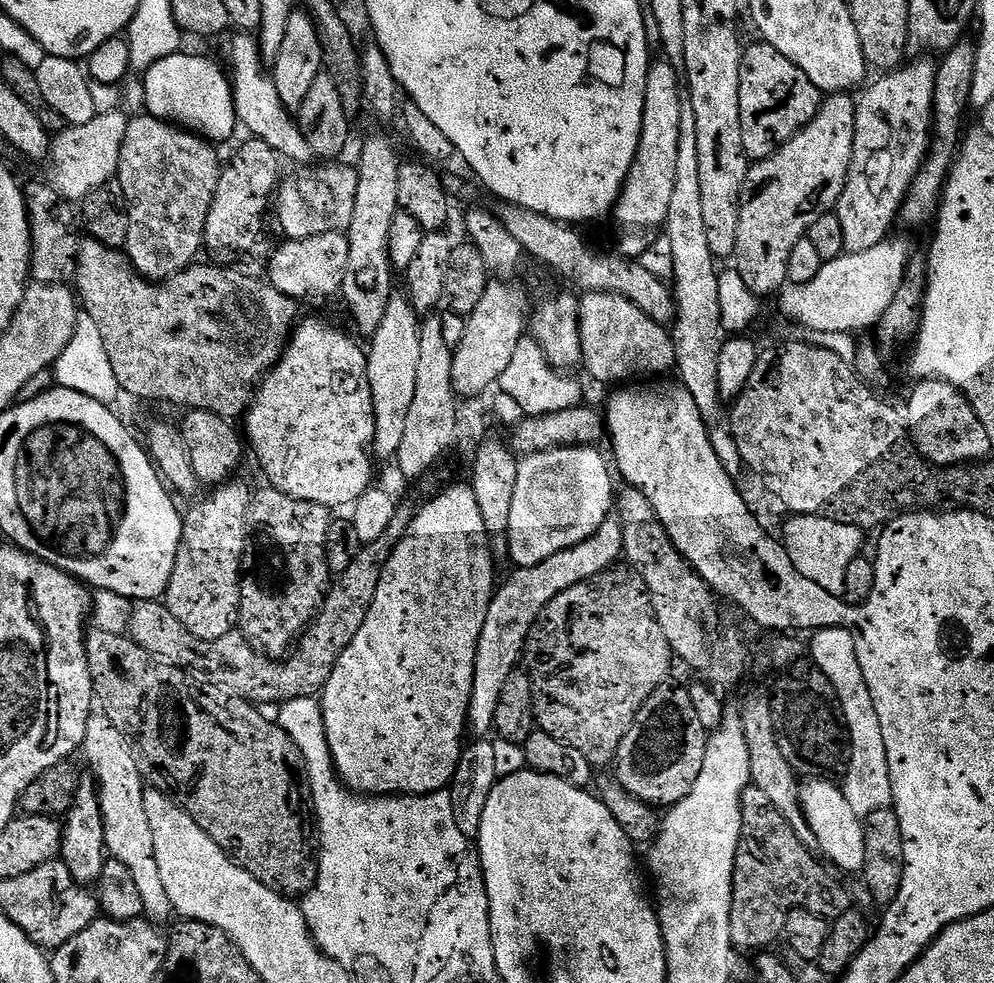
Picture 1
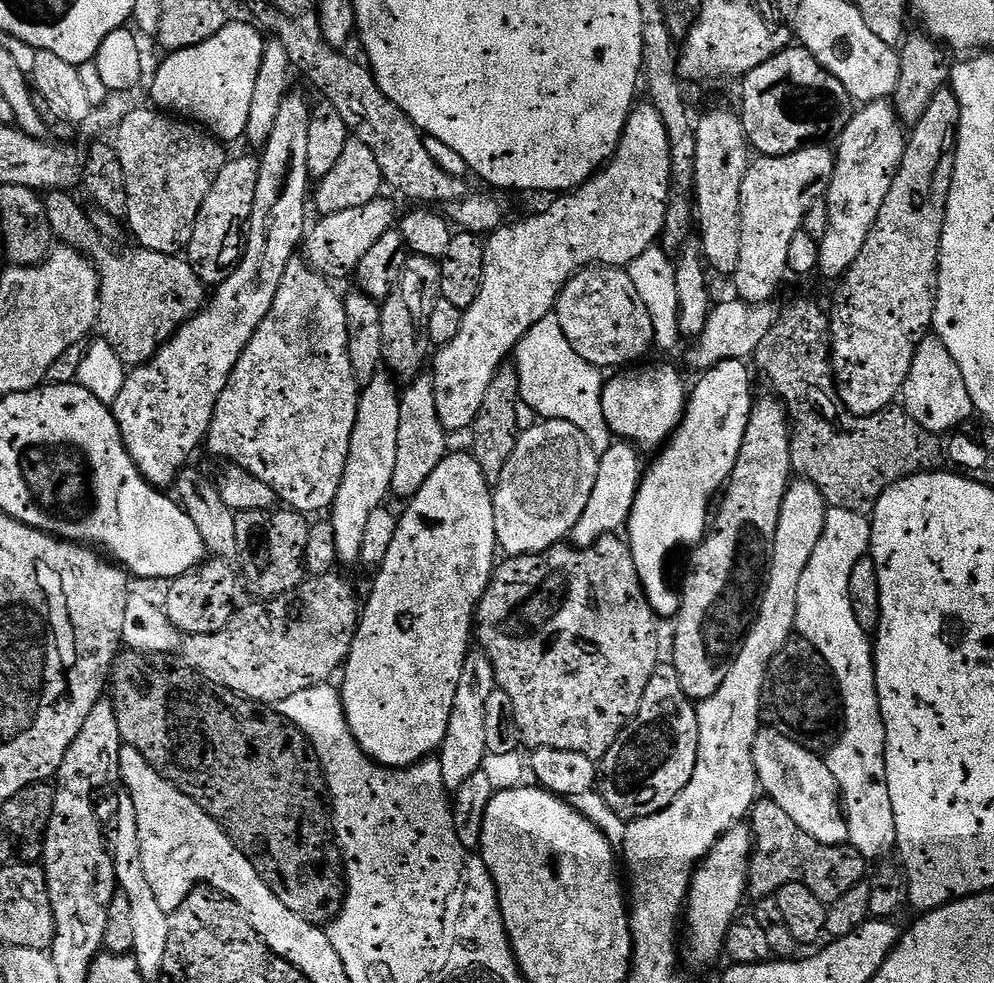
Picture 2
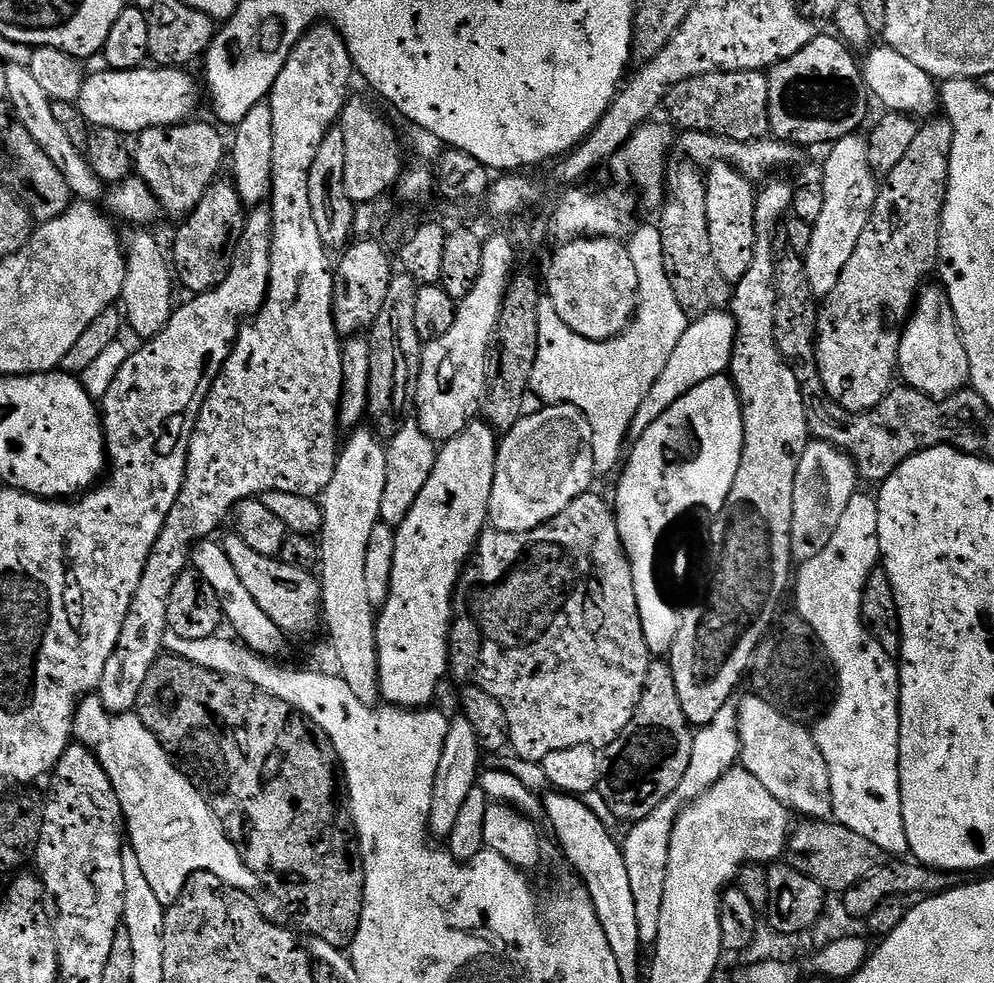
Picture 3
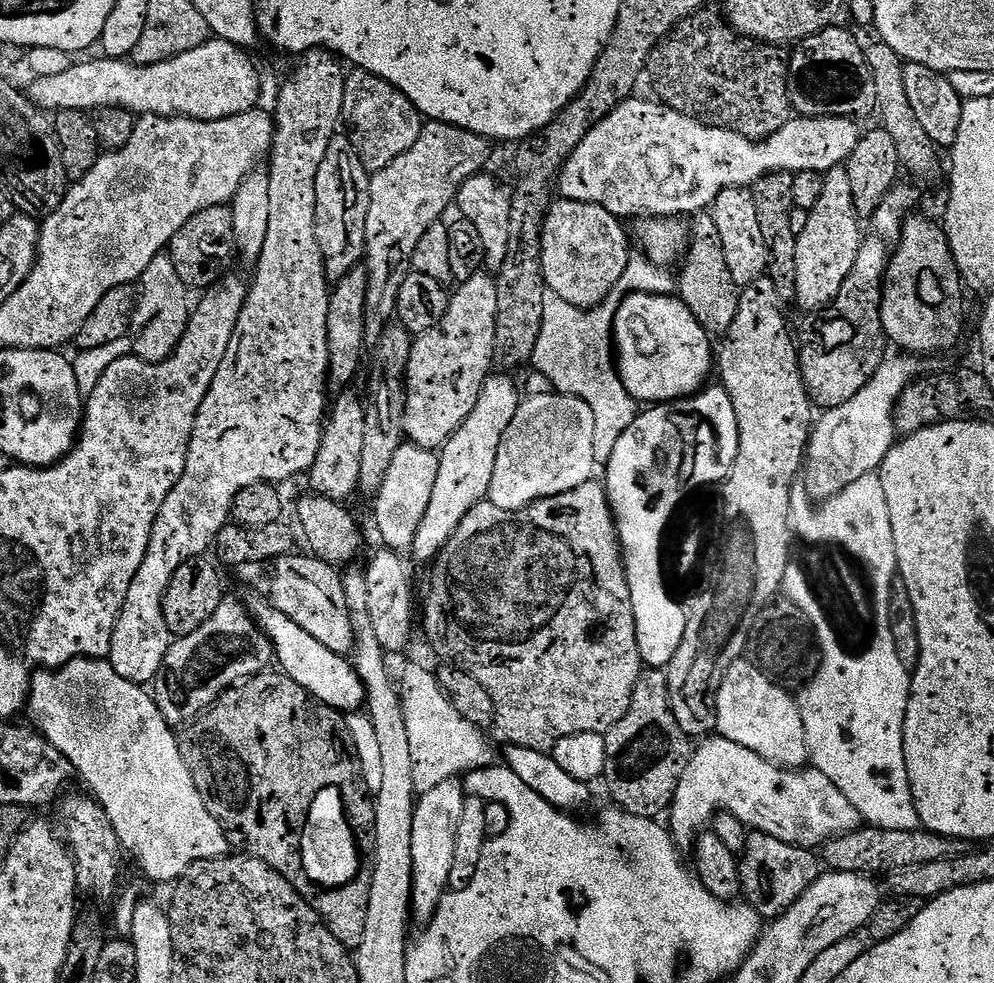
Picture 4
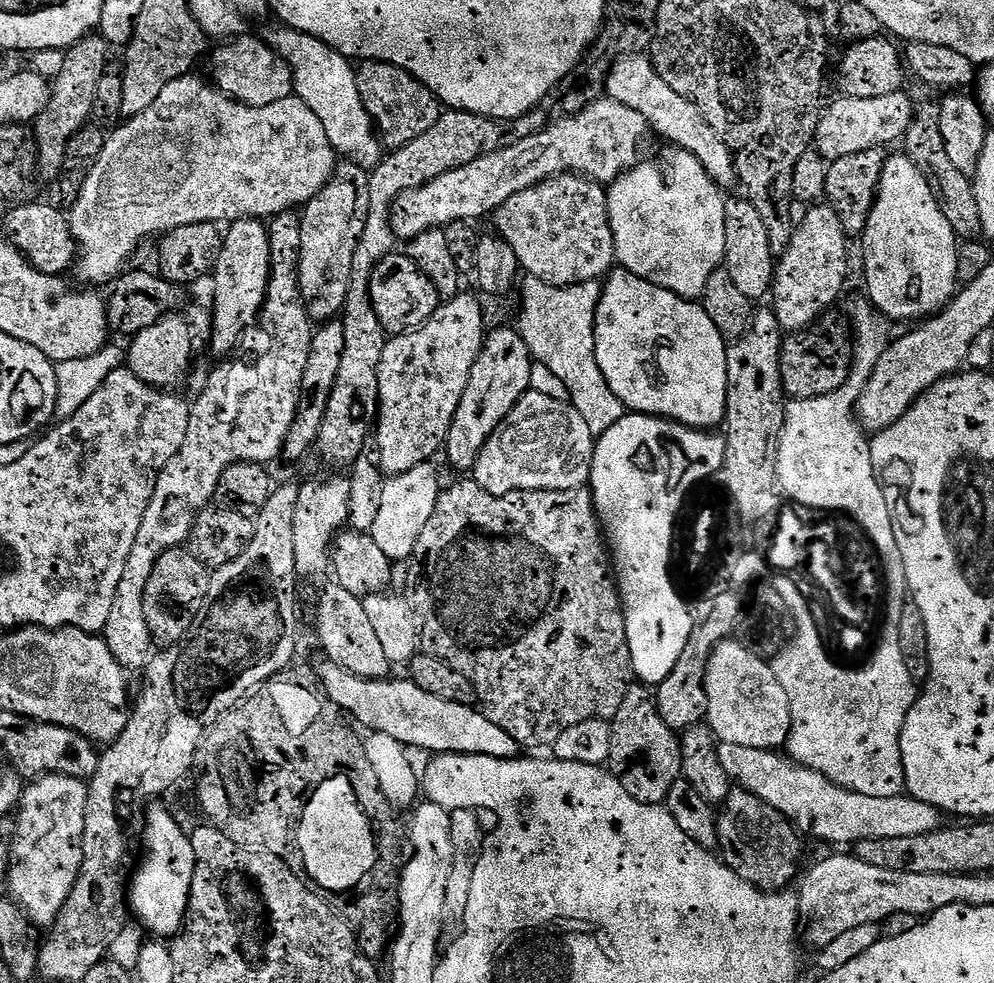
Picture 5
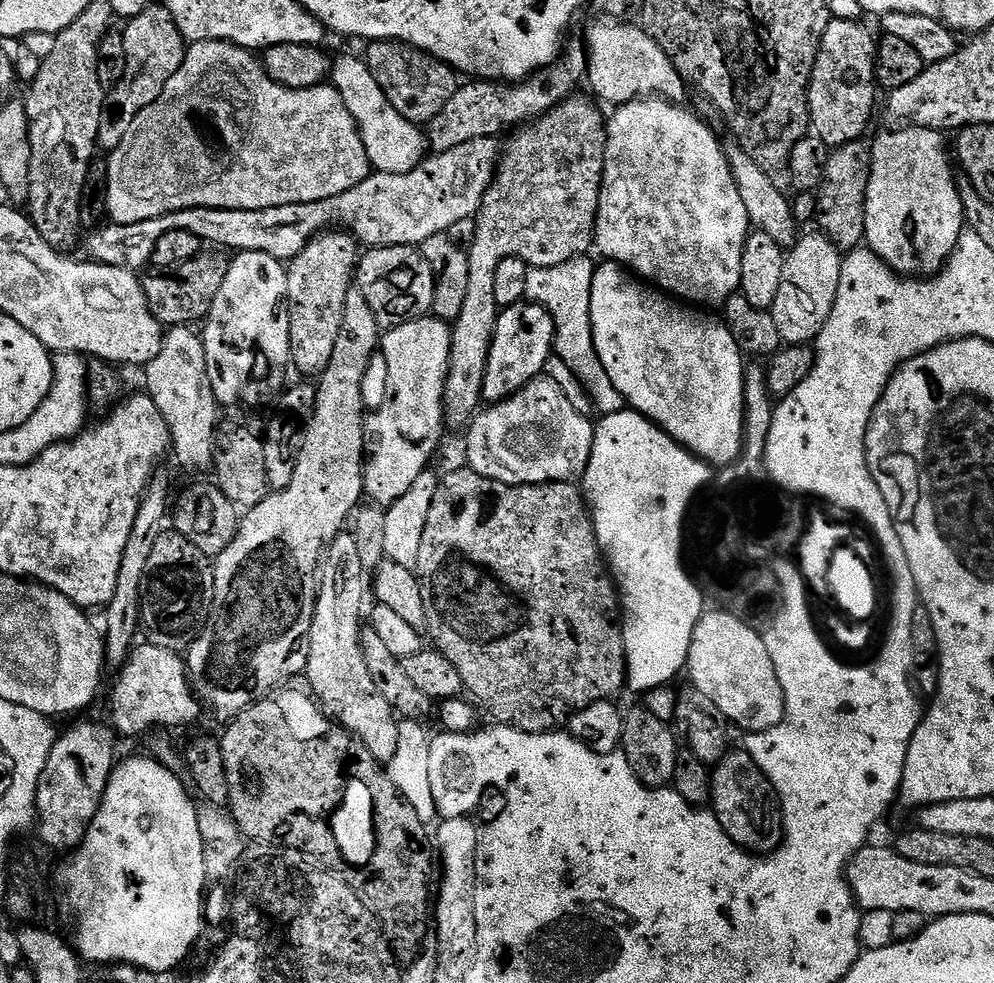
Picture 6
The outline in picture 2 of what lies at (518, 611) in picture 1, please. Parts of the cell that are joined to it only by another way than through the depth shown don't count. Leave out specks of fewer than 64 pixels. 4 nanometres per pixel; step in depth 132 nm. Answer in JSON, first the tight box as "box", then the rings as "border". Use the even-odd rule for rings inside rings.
{"box":[438,442,642,790],"border":[[[614,442],[605,452],[599,453],[598,478],[594,482],[590,502],[586,502],[582,518],[578,518],[570,533],[571,543],[575,547],[591,548],[603,536],[619,533],[627,525],[642,479],[642,464],[640,468],[640,456],[636,452],[640,453],[634,443]],[[482,650],[469,651],[462,666],[462,678],[458,678],[458,694],[454,694],[454,710],[450,710],[450,726],[442,742],[438,759],[442,766],[442,778],[449,790],[463,789],[475,772],[481,771],[488,756],[486,746],[486,702],[498,687],[494,666]]]}

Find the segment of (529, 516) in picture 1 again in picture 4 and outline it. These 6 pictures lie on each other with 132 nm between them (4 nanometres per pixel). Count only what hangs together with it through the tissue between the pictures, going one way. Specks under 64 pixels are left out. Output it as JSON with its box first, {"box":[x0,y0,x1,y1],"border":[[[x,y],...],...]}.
{"box":[487,391,598,512],"border":[[[555,391],[537,396],[529,396],[521,399],[518,410],[514,414],[514,422],[506,426],[506,434],[502,434],[502,446],[498,446],[498,458],[494,458],[494,478],[490,478],[487,499],[494,505],[507,512],[516,512],[524,508],[527,504],[533,504],[535,500],[545,500],[548,496],[557,496],[563,492],[574,490],[574,486],[582,486],[582,482],[593,479],[594,470],[597,471],[598,465],[594,458],[594,413],[591,412],[590,406],[582,402],[582,398],[577,396],[562,396]]]}

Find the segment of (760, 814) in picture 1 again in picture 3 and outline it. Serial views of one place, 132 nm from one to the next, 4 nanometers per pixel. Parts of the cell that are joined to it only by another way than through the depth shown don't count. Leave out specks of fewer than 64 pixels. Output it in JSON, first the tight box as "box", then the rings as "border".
{"box":[786,818,878,890],"border":[[[812,818],[807,822],[791,829],[790,839],[786,845],[787,851],[792,851],[791,863],[795,864],[801,872],[807,872],[815,878],[825,890],[846,889],[855,884],[865,871],[868,859],[878,852],[872,843],[871,835],[863,836],[844,824],[831,824],[828,818]]]}

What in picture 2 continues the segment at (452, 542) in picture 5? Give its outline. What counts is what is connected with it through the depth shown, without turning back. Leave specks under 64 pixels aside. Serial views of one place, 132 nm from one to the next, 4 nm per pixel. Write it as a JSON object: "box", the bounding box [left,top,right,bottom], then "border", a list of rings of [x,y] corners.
{"box":[474,534,662,761],"border":[[[613,534],[610,536],[603,536],[598,543],[592,545],[591,548],[577,548],[575,546],[557,546],[548,549],[546,552],[539,553],[534,556],[513,556],[505,559],[505,564],[495,569],[492,573],[492,581],[488,584],[488,589],[485,590],[483,598],[480,600],[480,605],[476,607],[476,618],[474,621],[474,632],[478,637],[479,647],[490,658],[490,662],[494,666],[494,674],[496,675],[496,682],[500,689],[506,694],[510,694],[514,698],[514,706],[516,707],[516,717],[518,718],[518,726],[520,727],[520,734],[525,745],[532,744],[533,749],[537,748],[554,748],[556,750],[574,750],[578,754],[586,754],[591,760],[599,761],[610,750],[610,746],[614,746],[614,742],[618,738],[618,734],[623,730],[631,720],[638,714],[638,706],[642,706],[642,694],[646,694],[646,685],[650,683],[650,674],[654,674],[656,665],[661,663],[662,656],[660,656],[660,628],[656,611],[650,606],[650,602],[644,593],[644,587],[640,585],[638,578],[638,570],[634,566],[634,558],[632,557],[632,549],[619,535]]]}

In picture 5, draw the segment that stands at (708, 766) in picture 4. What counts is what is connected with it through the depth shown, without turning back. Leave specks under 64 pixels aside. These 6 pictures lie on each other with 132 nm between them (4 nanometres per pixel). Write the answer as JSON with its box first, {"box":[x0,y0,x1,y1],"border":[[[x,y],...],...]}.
{"box":[719,743,942,846],"border":[[[721,743],[719,749],[722,766],[733,782],[745,788],[750,794],[762,798],[762,802],[774,806],[774,810],[778,810],[785,818],[792,821],[797,829],[812,828],[813,834],[828,844],[855,846],[858,842],[874,838],[914,838],[914,834],[930,834],[942,826],[941,812],[926,802],[914,799],[913,796],[901,794],[894,798],[870,798],[870,794],[858,794],[854,790],[846,790],[830,778],[823,776],[818,770],[798,764],[787,755],[771,748]]]}

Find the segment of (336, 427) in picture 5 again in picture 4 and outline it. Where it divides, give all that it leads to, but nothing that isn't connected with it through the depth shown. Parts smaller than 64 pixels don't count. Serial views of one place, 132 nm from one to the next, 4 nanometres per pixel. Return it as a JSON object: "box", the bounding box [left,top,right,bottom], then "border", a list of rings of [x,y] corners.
{"box":[363,120,493,342],"border":[[[437,120],[425,123],[424,129],[418,134],[418,142],[410,146],[404,154],[399,154],[394,162],[385,169],[371,173],[368,182],[370,206],[366,214],[366,246],[364,247],[363,267],[368,269],[368,285],[364,299],[364,339],[374,342],[382,338],[386,325],[396,315],[398,290],[402,279],[400,268],[411,269],[412,255],[418,247],[418,242],[430,226],[441,223],[447,208],[451,209],[456,202],[456,195],[462,186],[472,176],[481,175],[492,156],[493,141],[485,136],[474,134],[470,130],[462,130],[453,124],[443,124]]]}

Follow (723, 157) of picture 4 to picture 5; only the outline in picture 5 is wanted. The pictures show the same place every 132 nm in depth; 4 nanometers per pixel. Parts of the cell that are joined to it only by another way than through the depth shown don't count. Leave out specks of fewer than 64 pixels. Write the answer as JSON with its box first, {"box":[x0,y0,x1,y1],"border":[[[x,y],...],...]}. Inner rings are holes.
{"box":[392,90,914,242],"border":[[[901,90],[882,98],[850,98],[840,96],[820,114],[814,141],[815,151],[831,162],[846,158],[846,154],[858,154],[862,150],[887,149],[888,144],[903,141],[914,115],[914,100]],[[601,98],[595,100],[590,106],[586,106],[586,110],[573,116],[565,115],[560,119],[564,120],[558,121],[557,124],[556,121],[549,123],[547,128],[543,128],[533,136],[527,136],[521,140],[516,139],[510,146],[499,148],[496,152],[486,154],[466,166],[458,166],[458,170],[450,170],[434,178],[434,182],[426,182],[414,190],[403,192],[392,203],[394,234],[401,241],[407,242],[418,238],[418,234],[426,234],[426,230],[445,229],[459,220],[480,222],[483,216],[491,217],[507,200],[514,198],[514,194],[532,188],[543,180],[549,180],[552,176],[579,174],[587,176],[589,180],[594,180],[598,184],[608,186],[621,174],[641,163],[640,151],[643,150],[648,136],[650,137],[650,127],[646,118],[630,107],[609,98]]]}

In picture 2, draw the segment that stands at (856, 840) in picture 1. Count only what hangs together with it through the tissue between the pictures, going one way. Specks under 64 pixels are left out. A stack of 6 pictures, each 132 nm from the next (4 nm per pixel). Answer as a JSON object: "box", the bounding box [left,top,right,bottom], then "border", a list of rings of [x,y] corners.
{"box":[754,727,848,845],"border":[[[761,727],[754,738],[754,766],[759,787],[763,791],[765,788],[767,799],[778,802],[812,838],[818,838],[823,844],[847,845],[848,820],[844,816],[840,787],[827,759],[823,755],[815,756],[806,745],[791,740],[796,738],[787,731],[776,728]]]}

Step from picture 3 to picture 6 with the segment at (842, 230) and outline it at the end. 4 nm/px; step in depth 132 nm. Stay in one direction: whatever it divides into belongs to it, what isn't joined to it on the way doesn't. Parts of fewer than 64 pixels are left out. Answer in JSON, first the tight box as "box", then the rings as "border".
{"box":[770,230,842,345],"border":[[[813,230],[799,237],[791,248],[787,249],[782,266],[782,283],[778,285],[778,294],[770,309],[774,318],[774,326],[778,326],[778,334],[785,345],[811,345],[820,335],[822,326],[826,326],[826,318],[830,318],[830,310],[834,310],[834,298],[838,294],[838,278],[842,253],[826,238],[824,233]]]}

